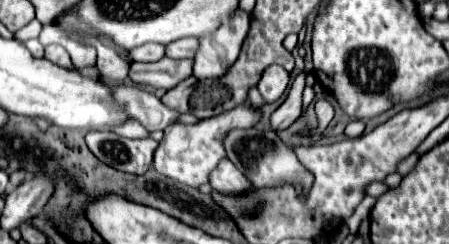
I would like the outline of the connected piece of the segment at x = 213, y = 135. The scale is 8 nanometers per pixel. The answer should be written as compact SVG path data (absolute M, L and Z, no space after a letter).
M238 104L232 110L220 112L212 118L198 120L196 124L168 126L164 130L162 142L158 144L154 152L154 170L186 186L200 188L202 184L208 182L208 176L218 166L218 162L226 158L226 150L224 150L226 136L224 134L228 134L228 130L234 130L234 128L252 128L254 124L258 124L260 118L262 118L262 110L256 110L250 104Z

